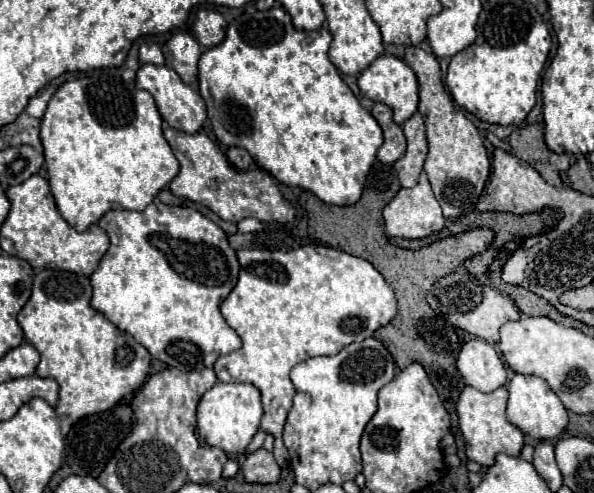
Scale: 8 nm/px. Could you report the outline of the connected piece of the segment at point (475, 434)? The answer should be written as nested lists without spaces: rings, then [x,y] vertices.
[[[465,387],[457,401],[457,417],[459,417],[459,429],[465,441],[465,453],[471,461],[491,467],[495,463],[497,453],[507,455],[519,455],[523,447],[523,433],[511,425],[505,417],[505,405],[507,405],[507,389],[499,387],[491,393],[481,393],[473,387]]]

